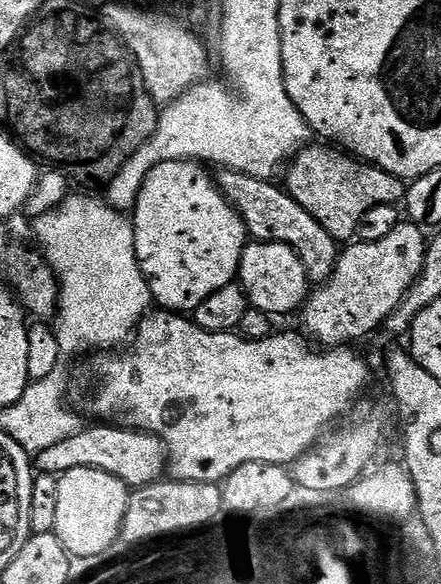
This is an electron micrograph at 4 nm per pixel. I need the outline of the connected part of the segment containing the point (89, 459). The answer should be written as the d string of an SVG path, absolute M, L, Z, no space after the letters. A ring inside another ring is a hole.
M116 425L85 426L74 437L50 445L50 449L39 452L34 463L45 475L57 477L70 469L98 469L118 477L130 489L145 487L157 482L168 467L168 448L164 441L149 431L139 429L121 429ZM120 430L120 431L119 431Z

